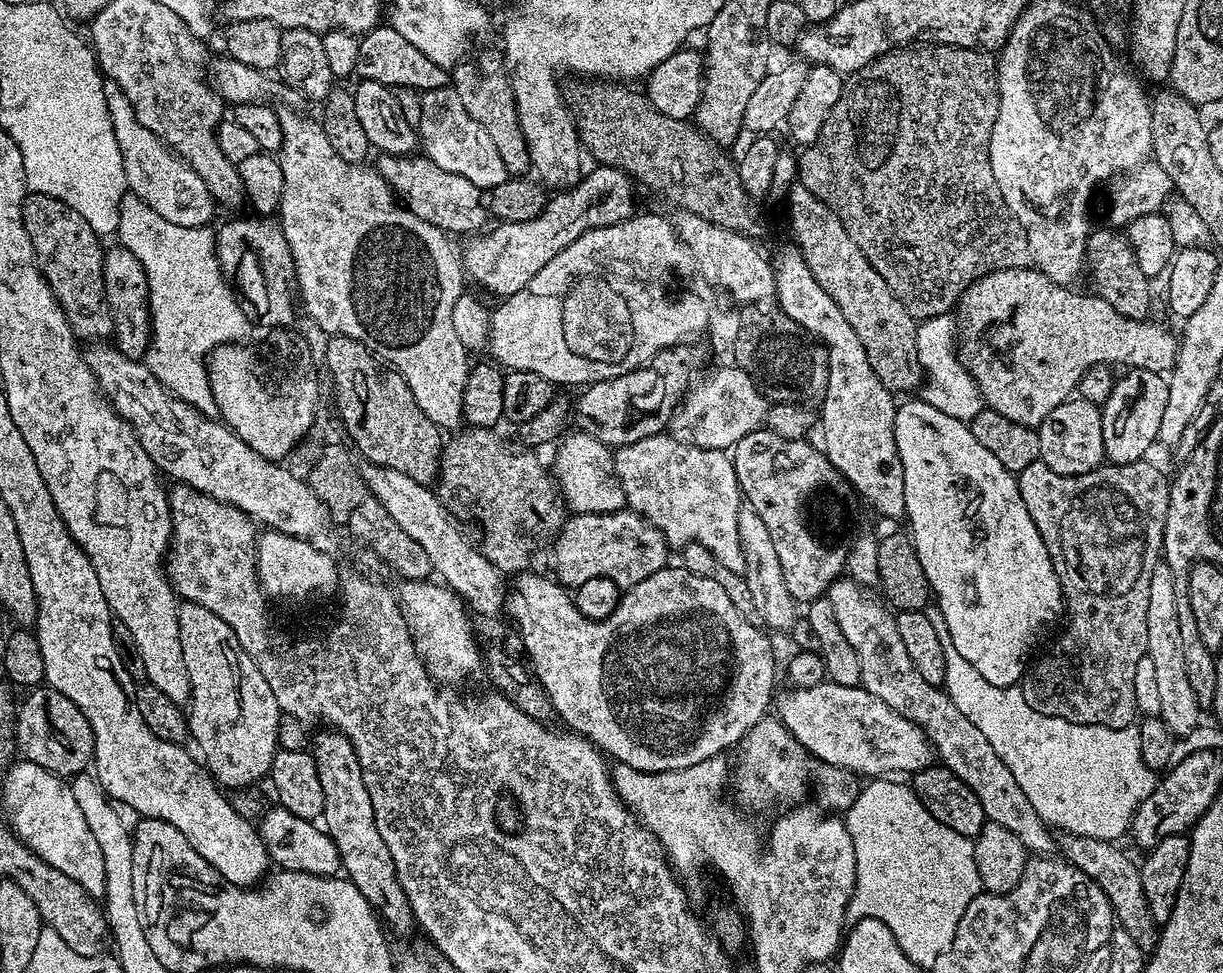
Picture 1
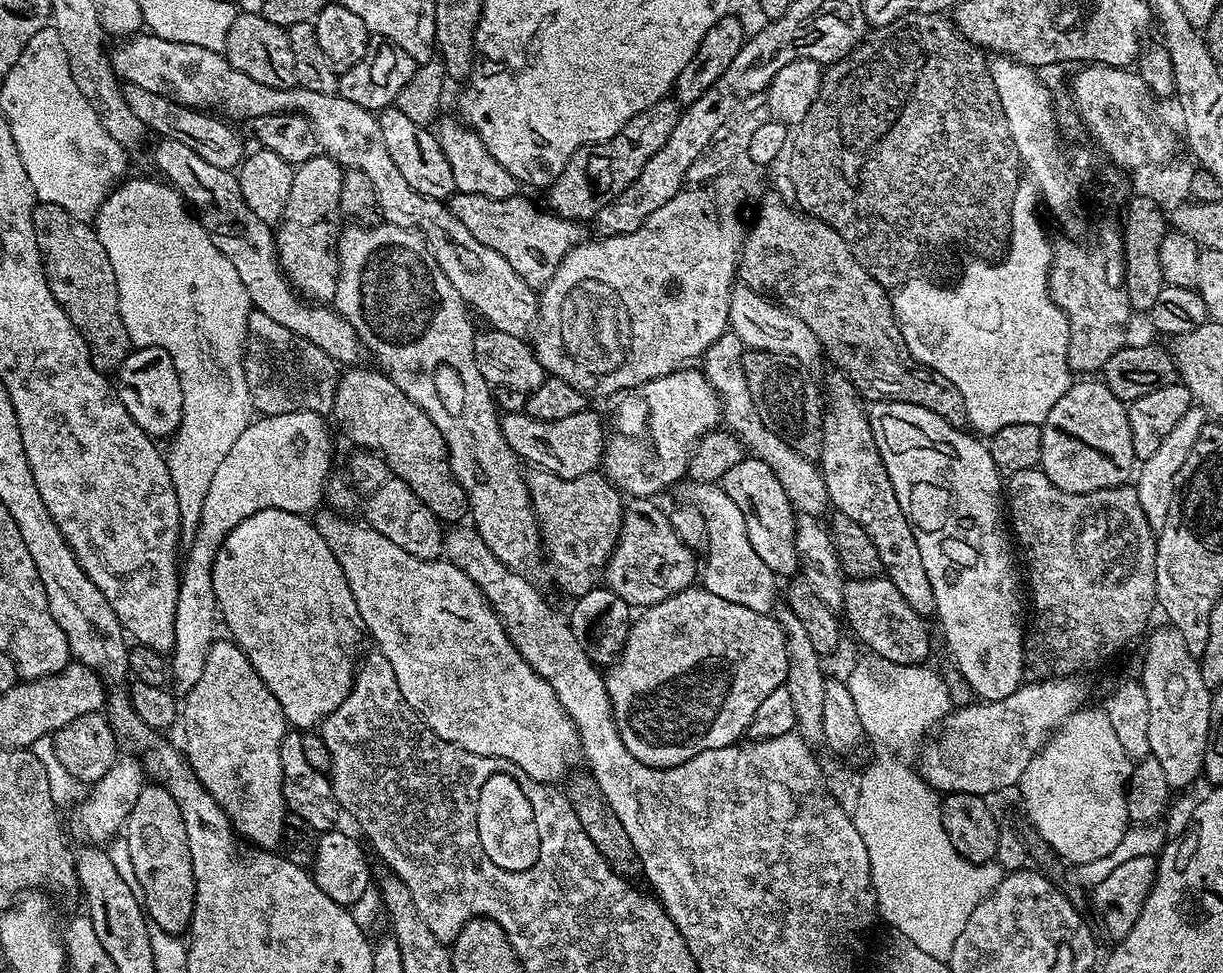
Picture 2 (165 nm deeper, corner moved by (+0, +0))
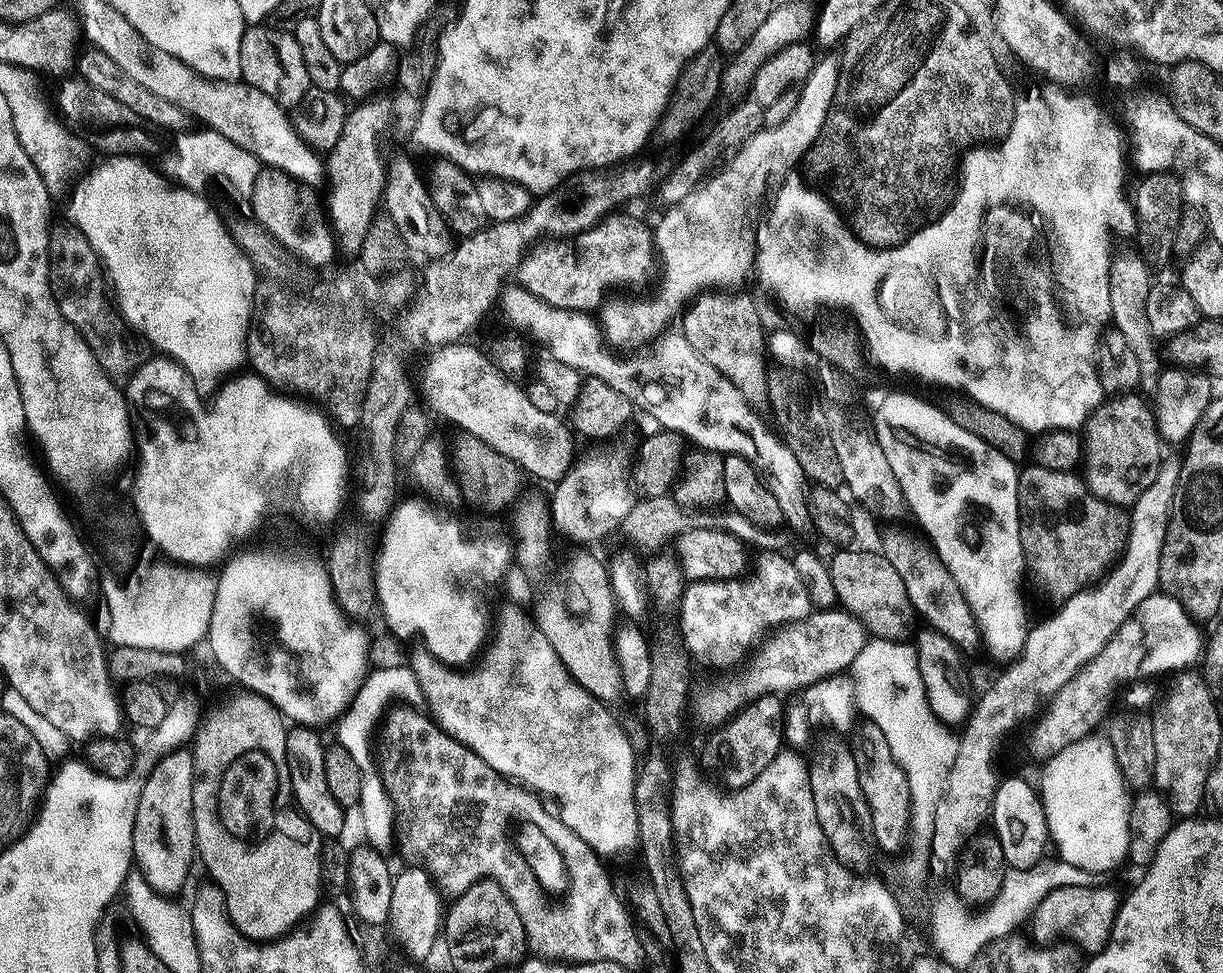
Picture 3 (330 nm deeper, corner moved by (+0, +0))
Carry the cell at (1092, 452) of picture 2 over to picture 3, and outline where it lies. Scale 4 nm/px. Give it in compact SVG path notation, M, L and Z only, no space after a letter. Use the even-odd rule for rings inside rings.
M1121 394L1105 399L1083 425L1082 439L1082 479L1089 490L1107 504L1131 506L1142 490L1158 478L1162 441L1153 409L1140 394Z

